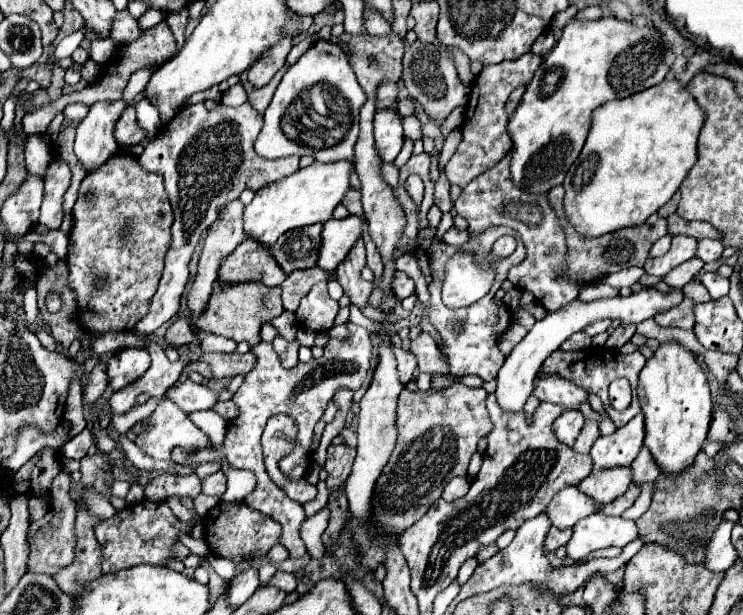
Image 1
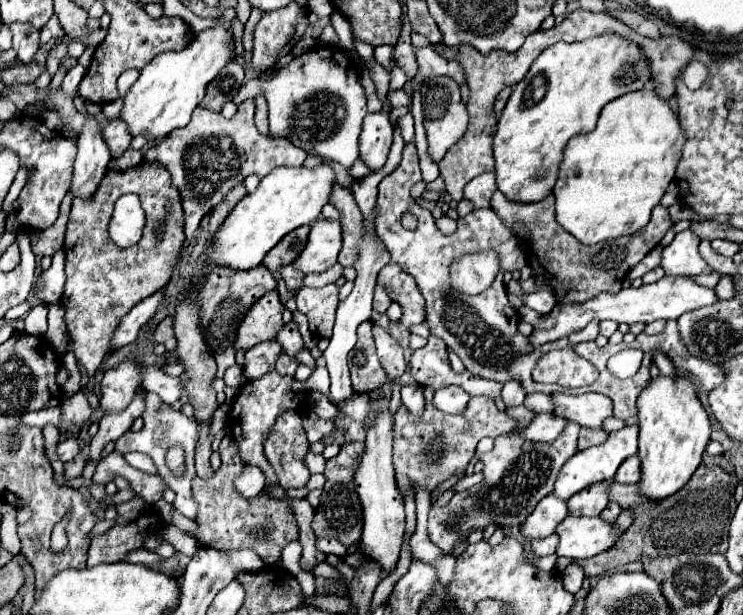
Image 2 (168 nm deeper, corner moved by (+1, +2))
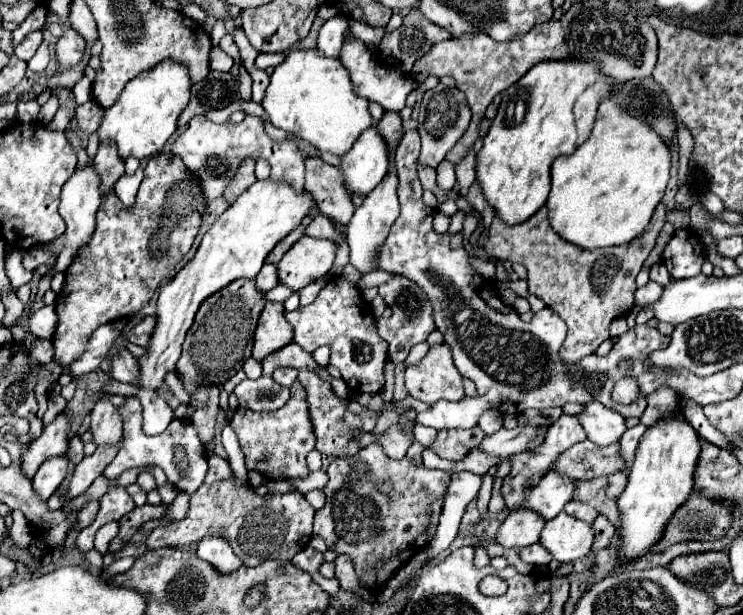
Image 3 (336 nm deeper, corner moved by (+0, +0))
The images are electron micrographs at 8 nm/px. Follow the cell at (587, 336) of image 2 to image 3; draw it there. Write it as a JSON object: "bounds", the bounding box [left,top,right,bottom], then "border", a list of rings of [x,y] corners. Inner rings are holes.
{"bounds":[484,203,666,363],"border":[[[660,203],[644,233],[640,233],[628,245],[584,251],[560,239],[552,231],[548,223],[548,209],[542,207],[536,215],[532,215],[532,219],[516,227],[504,227],[504,223],[494,217],[492,225],[488,227],[484,251],[492,259],[506,257],[512,263],[522,263],[526,267],[530,291],[550,309],[554,309],[568,325],[568,337],[560,349],[560,357],[566,363],[578,363],[584,355],[594,353],[598,345],[610,337],[610,323],[618,317],[626,317],[634,307],[636,275],[654,247],[656,237],[666,223],[664,219],[666,207]]]}

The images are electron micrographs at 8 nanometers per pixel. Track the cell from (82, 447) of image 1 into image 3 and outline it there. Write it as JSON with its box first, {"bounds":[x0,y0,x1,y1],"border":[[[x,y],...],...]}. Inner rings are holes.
{"bounds":[32,457,68,501],"border":[[[56,457],[48,459],[48,463],[40,465],[36,477],[32,479],[32,489],[34,493],[42,499],[48,501],[50,495],[58,489],[58,485],[64,481],[68,471],[68,459],[66,457]]]}

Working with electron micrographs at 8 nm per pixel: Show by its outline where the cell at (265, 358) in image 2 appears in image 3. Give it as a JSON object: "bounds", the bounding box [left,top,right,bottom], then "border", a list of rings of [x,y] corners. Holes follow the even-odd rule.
{"bounds":[262,343,318,375],"border":[[[290,343],[288,347],[282,347],[280,351],[268,355],[268,359],[262,361],[262,367],[266,375],[272,375],[276,369],[280,367],[294,367],[294,369],[308,369],[308,371],[316,371],[318,363],[314,361],[312,353],[300,349],[296,343]]]}

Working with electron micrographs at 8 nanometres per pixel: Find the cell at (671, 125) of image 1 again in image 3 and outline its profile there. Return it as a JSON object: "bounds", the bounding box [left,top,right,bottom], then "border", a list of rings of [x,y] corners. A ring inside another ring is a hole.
{"bounds":[546,99,670,251],"border":[[[604,99],[598,107],[596,123],[588,141],[584,141],[582,147],[578,147],[570,157],[558,157],[552,163],[550,177],[552,191],[546,201],[548,219],[550,227],[564,241],[590,251],[598,247],[624,245],[644,231],[664,195],[670,177],[670,149],[644,121],[624,115],[624,111],[620,111],[612,99]]]}

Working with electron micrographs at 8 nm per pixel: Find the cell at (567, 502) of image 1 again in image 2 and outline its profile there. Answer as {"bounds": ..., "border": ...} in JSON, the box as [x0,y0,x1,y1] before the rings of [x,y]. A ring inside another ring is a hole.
{"bounds":[523,493,569,539],"border":[[[551,493],[551,495],[543,497],[543,501],[539,501],[539,505],[531,513],[531,517],[527,517],[527,521],[523,525],[523,535],[531,537],[531,539],[549,537],[551,533],[555,533],[555,527],[567,515],[569,515],[567,501],[559,499]]]}

